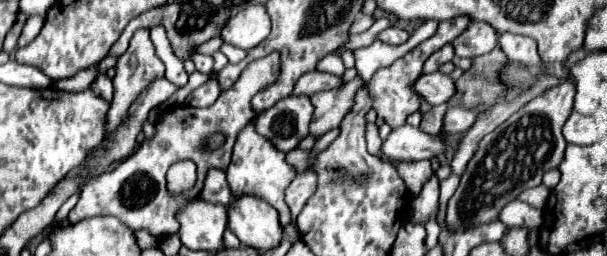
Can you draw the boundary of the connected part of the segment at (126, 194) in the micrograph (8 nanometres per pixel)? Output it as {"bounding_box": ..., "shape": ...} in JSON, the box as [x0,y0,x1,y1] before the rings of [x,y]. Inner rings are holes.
{"bounding_box":[67,52,281,236],"shape":[[[277,52],[259,58],[251,62],[239,80],[229,88],[229,92],[223,92],[217,102],[209,108],[191,108],[191,106],[173,106],[169,108],[163,118],[157,122],[157,134],[155,140],[145,140],[133,156],[125,158],[115,170],[105,172],[93,184],[85,184],[81,190],[81,198],[77,206],[69,212],[67,222],[77,224],[85,218],[93,216],[113,216],[127,224],[133,230],[149,230],[153,236],[169,236],[179,230],[179,224],[175,220],[177,208],[187,198],[193,198],[201,192],[205,172],[209,168],[221,168],[225,170],[231,160],[233,144],[241,128],[245,128],[253,118],[255,112],[251,110],[251,98],[259,94],[261,90],[269,88],[281,72],[281,56]],[[213,134],[223,134],[225,142],[215,150],[205,150],[203,142],[211,138]],[[179,160],[193,160],[197,164],[197,182],[193,188],[185,190],[183,194],[171,194],[167,190],[167,168]]]}

